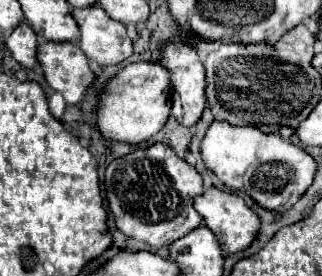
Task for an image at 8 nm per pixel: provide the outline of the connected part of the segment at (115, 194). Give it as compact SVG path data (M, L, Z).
M165 142L137 148L127 156L113 160L105 172L105 192L117 228L125 236L147 242L153 248L169 246L203 222L193 208L195 194L203 192L203 178Z

